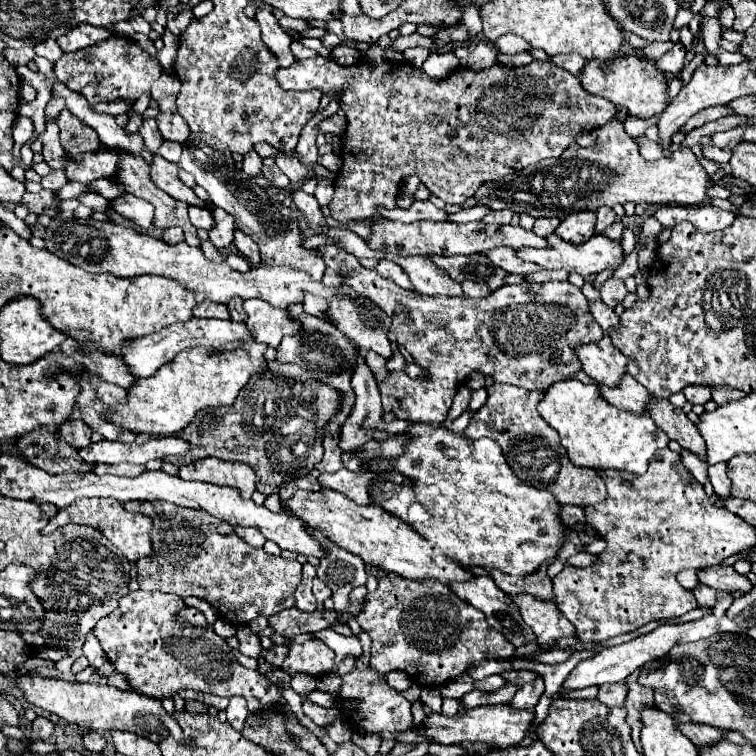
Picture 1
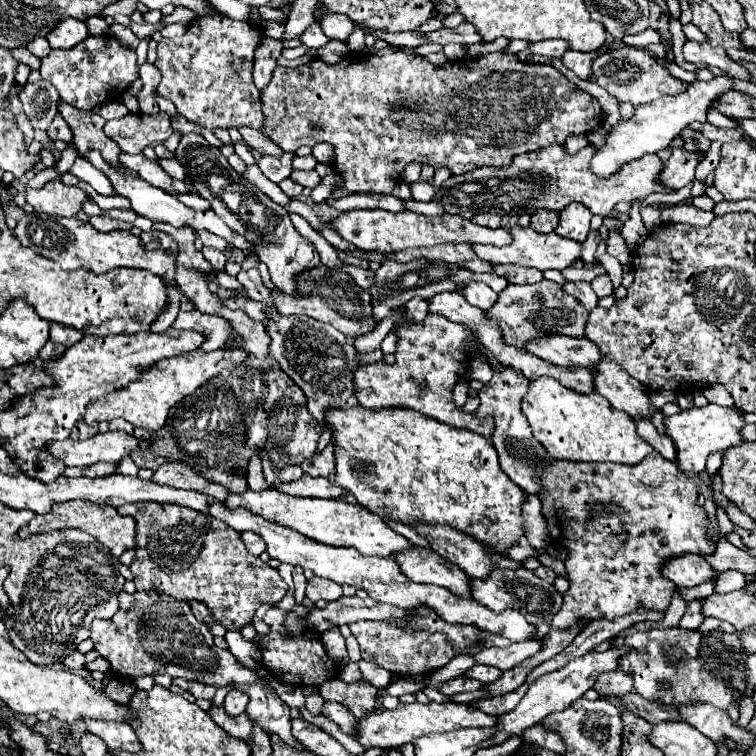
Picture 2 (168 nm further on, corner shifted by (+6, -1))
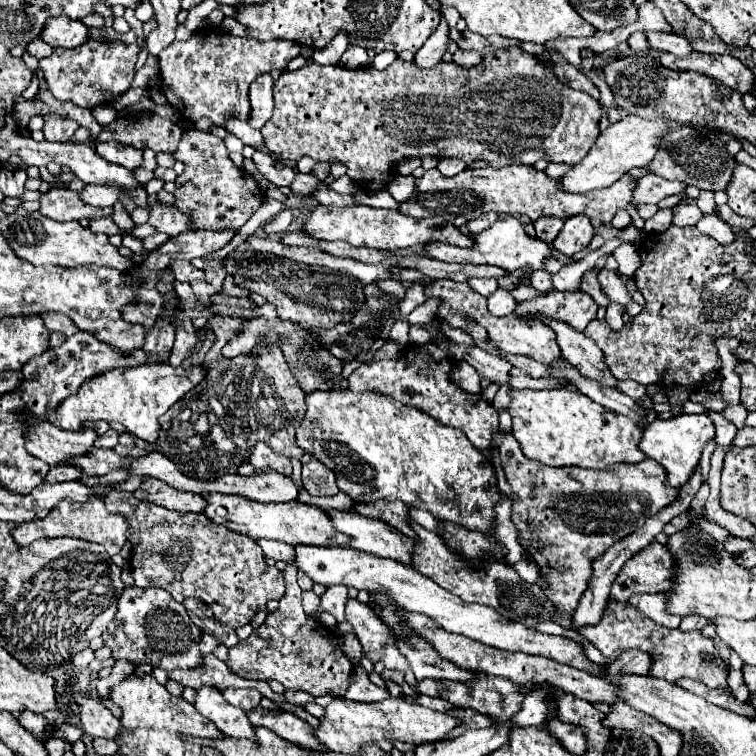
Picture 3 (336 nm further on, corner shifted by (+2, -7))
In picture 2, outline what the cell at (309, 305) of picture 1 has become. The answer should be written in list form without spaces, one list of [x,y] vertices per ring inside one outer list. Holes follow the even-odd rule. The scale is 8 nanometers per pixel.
[[[186,134],[180,138],[180,144],[176,148],[176,158],[180,164],[186,168],[186,174],[192,178],[194,188],[202,198],[210,202],[210,208],[238,234],[244,234],[252,242],[266,242],[270,246],[258,248],[258,258],[268,266],[270,278],[276,284],[278,290],[286,294],[296,294],[296,284],[294,278],[312,266],[320,264],[318,252],[314,244],[306,238],[302,238],[296,228],[292,226],[288,212],[272,202],[266,194],[262,194],[254,184],[250,184],[244,176],[236,174],[228,160],[222,156],[220,148],[210,146],[200,134]],[[230,186],[230,188],[228,188]],[[242,204],[242,206],[240,206]]]

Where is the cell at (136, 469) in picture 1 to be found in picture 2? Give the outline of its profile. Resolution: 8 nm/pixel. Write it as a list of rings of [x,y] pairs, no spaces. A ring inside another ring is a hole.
[[[92,464],[90,468],[82,468],[78,470],[78,476],[88,476],[88,478],[98,478],[98,476],[110,476],[116,474],[116,466],[114,464]]]

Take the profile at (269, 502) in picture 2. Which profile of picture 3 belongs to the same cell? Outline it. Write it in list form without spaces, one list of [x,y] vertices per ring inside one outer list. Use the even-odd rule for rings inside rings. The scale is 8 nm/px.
[[[204,494],[208,498],[210,506],[206,506],[206,514],[212,522],[224,524],[232,532],[244,534],[252,540],[258,538],[270,538],[286,544],[310,544],[310,546],[348,546],[350,538],[342,532],[338,532],[332,526],[330,514],[322,508],[308,506],[302,502],[286,502],[286,504],[262,504],[256,500],[240,498],[240,496],[228,496],[228,494]]]

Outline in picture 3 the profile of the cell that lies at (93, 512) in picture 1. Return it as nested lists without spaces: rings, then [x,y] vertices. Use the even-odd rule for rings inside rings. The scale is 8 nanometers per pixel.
[[[92,498],[86,504],[80,504],[80,502],[60,502],[46,518],[38,520],[38,522],[20,524],[12,532],[12,536],[14,536],[14,540],[16,540],[18,546],[30,546],[38,538],[72,536],[72,538],[80,538],[80,540],[88,540],[88,542],[100,542],[100,544],[104,544],[104,548],[108,550],[108,554],[114,556],[126,544],[126,532],[128,532],[126,518],[120,516],[120,514],[110,514],[106,510],[102,498]]]

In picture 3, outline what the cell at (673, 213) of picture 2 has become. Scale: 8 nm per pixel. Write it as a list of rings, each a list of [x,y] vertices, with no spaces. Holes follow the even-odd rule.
[[[716,214],[702,216],[702,218],[698,220],[696,228],[698,228],[702,234],[712,236],[712,238],[716,238],[716,240],[722,242],[722,244],[730,244],[730,242],[736,238],[736,236],[734,236],[734,230],[732,230],[726,222],[722,222]]]

